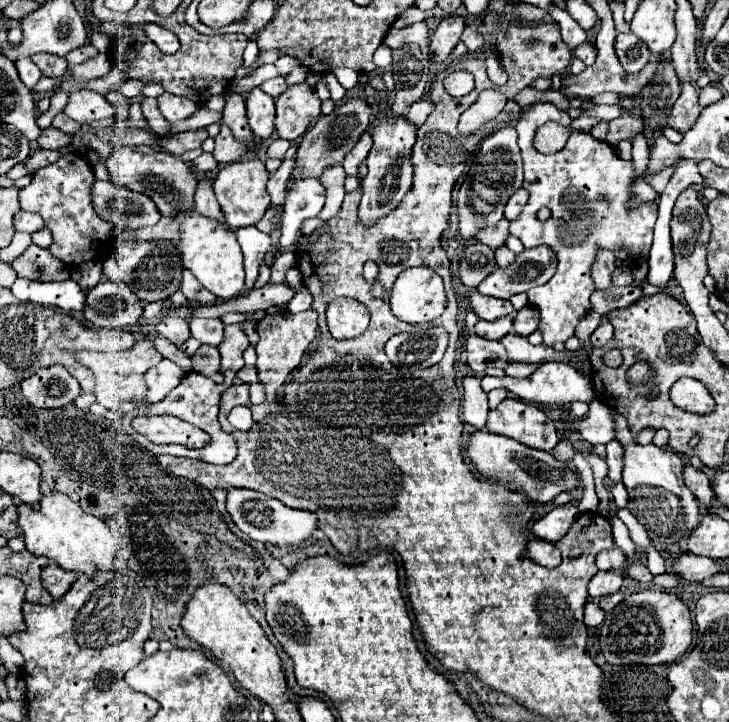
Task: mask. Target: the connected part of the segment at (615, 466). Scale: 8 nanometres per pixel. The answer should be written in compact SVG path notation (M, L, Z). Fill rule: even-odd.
M613 439L606 444L607 453L607 465L609 465L609 479L613 483L619 483L621 481L621 471L623 471L623 447L617 439Z

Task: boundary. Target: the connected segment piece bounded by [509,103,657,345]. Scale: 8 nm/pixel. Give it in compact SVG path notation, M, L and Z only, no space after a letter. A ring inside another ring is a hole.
M535 103L525 109L523 117L517 123L517 133L519 133L519 147L523 155L523 167L525 167L525 181L523 187L529 191L529 201L523 209L523 213L511 221L511 235L515 235L525 247L537 247L537 245L549 245L555 255L557 255L557 273L541 287L535 287L527 291L529 303L535 305L541 311L541 323L539 331L543 333L543 343L545 345L555 345L559 341L567 341L573 337L577 323L591 311L591 293L595 291L593 279L591 279L591 265L595 263L595 255L601 249L609 251L621 251L625 249L631 259L647 259L649 249L653 243L653 225L657 221L657 203L641 203L641 205L631 205L633 201L633 187L635 187L635 169L633 161L625 161L617 155L613 147L609 147L605 141L595 139L591 133L585 131L571 131L567 145L555 153L555 155L541 155L533 147L533 137L535 131L547 123L555 121L563 127L571 125L571 117L565 111L559 111L553 103ZM541 207L551 207L553 215L545 223L537 219L537 211Z

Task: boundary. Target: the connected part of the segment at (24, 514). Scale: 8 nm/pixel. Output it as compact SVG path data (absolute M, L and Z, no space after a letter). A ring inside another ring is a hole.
M53 491L49 495L43 495L39 501L39 509L31 509L21 503L17 507L17 513L19 527L23 529L25 549L29 553L45 555L65 571L77 571L89 577L95 573L95 569L113 569L117 545L111 531L101 519L83 513L83 509L73 503L65 493Z

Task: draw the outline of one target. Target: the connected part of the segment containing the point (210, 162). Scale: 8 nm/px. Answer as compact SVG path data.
M203 153L203 155L199 155L199 157L193 161L193 169L195 169L197 173L207 173L207 171L213 171L213 169L217 169L217 167L219 167L219 163L215 161L213 153Z

